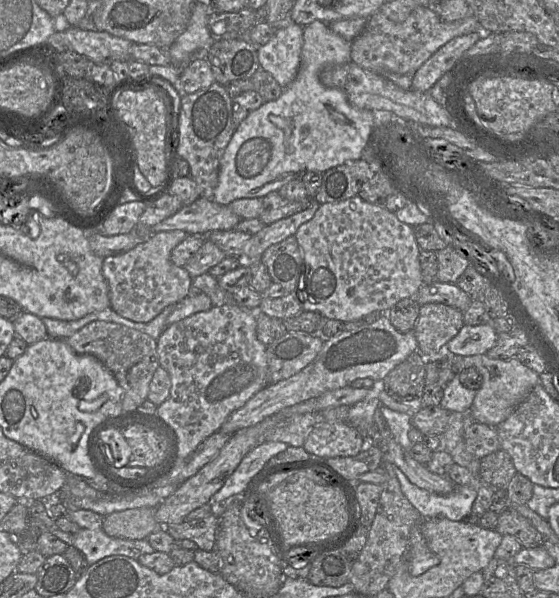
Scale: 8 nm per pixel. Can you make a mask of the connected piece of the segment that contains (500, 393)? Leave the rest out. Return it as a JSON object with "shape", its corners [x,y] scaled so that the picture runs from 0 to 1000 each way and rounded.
{"shape":[[[798,577],[775,595],[758,597],[769,605],[807,604],[821,617],[821,622],[841,614],[857,620],[864,630],[864,640],[839,686],[839,701],[880,714],[903,704],[943,666],[952,651],[966,640],[964,625],[919,597],[909,602],[894,602],[878,599],[871,592],[814,594],[798,584]]]}

